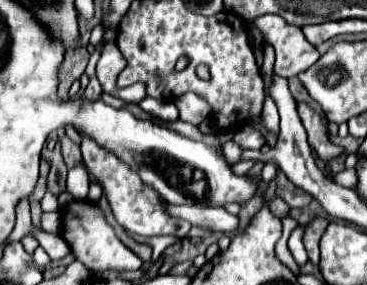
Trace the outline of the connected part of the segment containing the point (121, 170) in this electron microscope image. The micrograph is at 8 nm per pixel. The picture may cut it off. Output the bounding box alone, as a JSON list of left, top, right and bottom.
[81,137,191,237]

